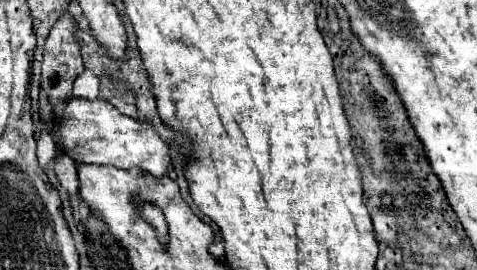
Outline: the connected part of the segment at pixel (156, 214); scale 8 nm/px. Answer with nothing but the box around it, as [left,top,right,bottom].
[139,204,167,244]

